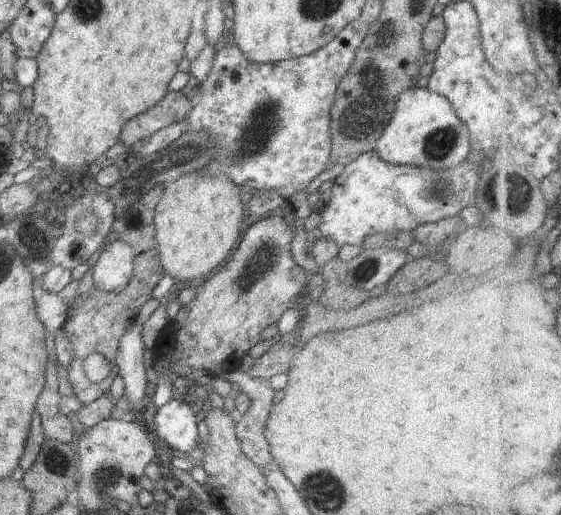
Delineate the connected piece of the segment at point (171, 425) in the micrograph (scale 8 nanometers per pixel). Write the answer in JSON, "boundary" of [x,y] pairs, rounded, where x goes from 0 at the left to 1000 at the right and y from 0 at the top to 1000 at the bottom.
{"boundary":[[[305,775],[278,800],[280,845],[303,864],[314,883],[339,883],[346,870],[357,868],[360,852],[351,831],[357,806],[346,802],[340,784]]]}

